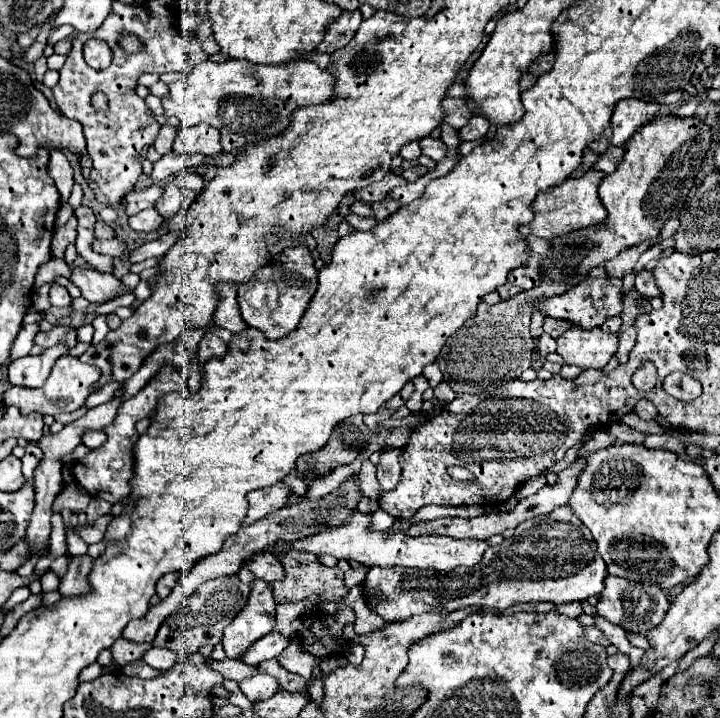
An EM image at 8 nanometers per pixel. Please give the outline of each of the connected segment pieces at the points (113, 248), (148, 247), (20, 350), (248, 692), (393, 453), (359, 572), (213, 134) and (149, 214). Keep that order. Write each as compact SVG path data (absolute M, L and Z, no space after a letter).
M109 238L109 240L95 240L93 242L93 250L99 254L107 254L107 256L123 256L127 250L127 244L121 238Z
M167 232L163 234L159 240L153 240L153 242L147 242L143 246L139 246L137 250L129 252L129 260L131 262L143 262L147 258L159 258L163 256L177 240L181 240L181 232Z
M37 322L37 324L23 324L21 332L17 334L17 336L19 336L17 342L13 342L13 348L11 348L9 358L15 360L15 358L19 358L19 356L29 354L31 348L33 348L33 344L35 344L33 340L35 340L35 334L37 334L37 332L39 332L39 322Z
M257 674L257 676L242 680L239 683L239 688L249 698L249 702L259 702L259 700L271 698L279 690L279 684L269 674Z
M402 448L392 449L381 454L381 460L377 464L377 480L383 488L383 492L393 490L395 484L401 478L401 466L399 466L399 455Z
M361 566L361 568L351 568L349 572L345 572L344 576L345 586L353 588L355 584L361 584L361 582L365 580L367 572L369 572L369 568L365 568L365 566Z
M197 124L191 128L181 128L177 132L173 150L179 154L205 154L213 156L221 152L219 132L209 124Z
M149 208L145 212L139 212L135 216L129 218L129 224L133 230L141 230L141 232L157 232L159 226L163 224L163 218L157 214L157 210Z

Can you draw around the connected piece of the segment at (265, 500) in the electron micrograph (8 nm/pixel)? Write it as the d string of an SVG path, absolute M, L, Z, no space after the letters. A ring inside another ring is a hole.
M277 482L269 488L249 492L247 494L249 512L243 520L243 526L249 526L251 522L257 522L259 518L265 518L269 512L275 512L275 510L283 508L289 494L293 494L293 490L285 482Z

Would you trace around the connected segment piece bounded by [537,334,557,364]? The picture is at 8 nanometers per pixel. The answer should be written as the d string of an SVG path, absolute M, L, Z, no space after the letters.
M541 334L541 338L539 338L539 344L537 344L537 354L539 354L539 362L543 364L543 362L545 362L545 358L547 358L547 354L555 352L555 348L557 348L555 340L549 340L549 334Z

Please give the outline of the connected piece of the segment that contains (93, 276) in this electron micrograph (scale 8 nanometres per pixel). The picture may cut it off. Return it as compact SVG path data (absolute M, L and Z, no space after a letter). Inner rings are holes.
M71 268L71 282L81 290L81 296L91 304L103 304L123 294L129 294L127 286L113 274L101 274L93 268Z

